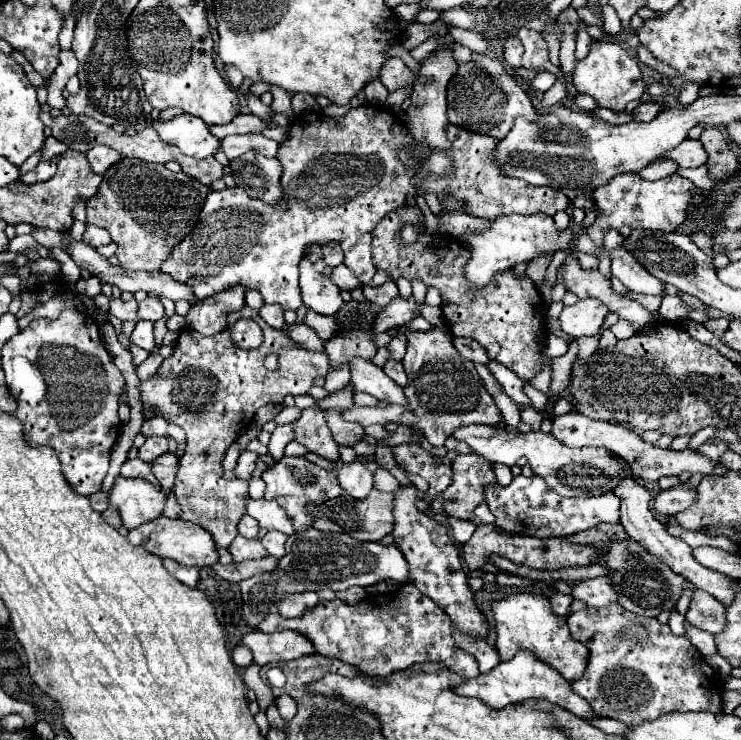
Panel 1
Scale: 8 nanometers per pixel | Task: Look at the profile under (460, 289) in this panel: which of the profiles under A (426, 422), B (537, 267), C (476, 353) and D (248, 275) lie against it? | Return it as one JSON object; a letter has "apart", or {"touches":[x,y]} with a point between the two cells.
{"A":{"touches":[448,330]},"B":{"touches":[531,279]},"C":{"touches":[477,342]},"D":{"touches":[372,234]}}

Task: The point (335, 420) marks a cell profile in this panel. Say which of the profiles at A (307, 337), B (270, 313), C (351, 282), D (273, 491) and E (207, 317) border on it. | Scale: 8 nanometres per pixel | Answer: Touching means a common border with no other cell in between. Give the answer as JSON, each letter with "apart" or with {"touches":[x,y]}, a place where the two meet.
{"A":"apart","B":"apart","C":"apart","D":"apart","E":"apart"}

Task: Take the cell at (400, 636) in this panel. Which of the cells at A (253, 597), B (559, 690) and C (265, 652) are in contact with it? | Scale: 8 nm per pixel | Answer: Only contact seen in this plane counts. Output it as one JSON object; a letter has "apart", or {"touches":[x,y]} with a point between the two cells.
{"A":{"touches":[265,618]},"B":{"touches":[472,676]},"C":{"touches":[291,630]}}

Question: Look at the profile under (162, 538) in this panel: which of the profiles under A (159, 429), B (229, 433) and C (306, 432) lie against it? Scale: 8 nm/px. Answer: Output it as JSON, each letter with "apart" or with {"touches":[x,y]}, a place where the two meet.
{"A":"apart","B":{"touches":[201,527]},"C":"apart"}

